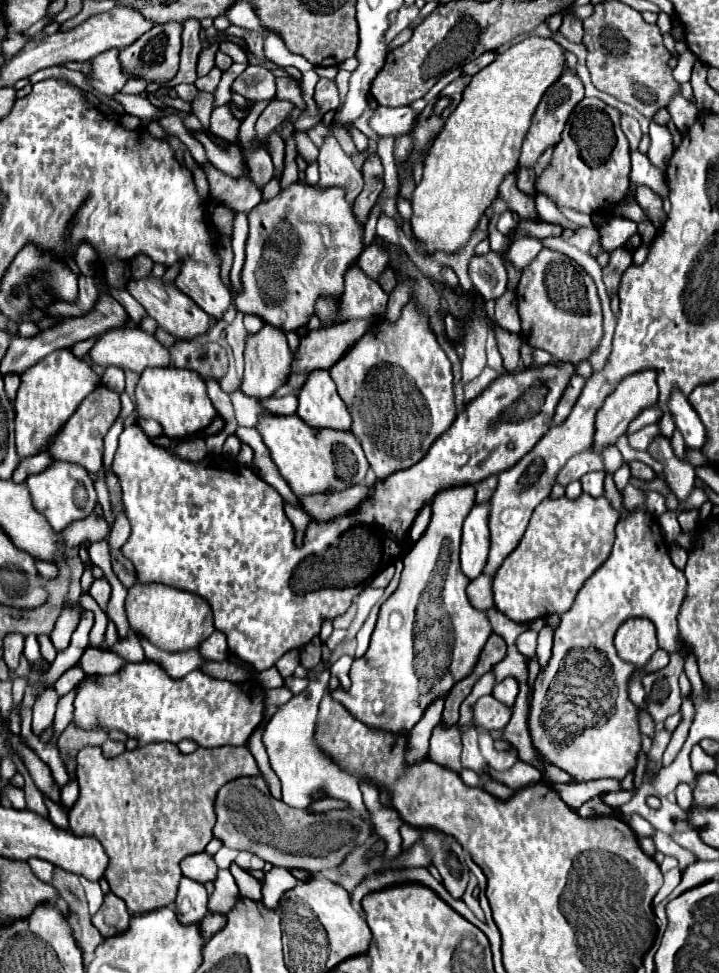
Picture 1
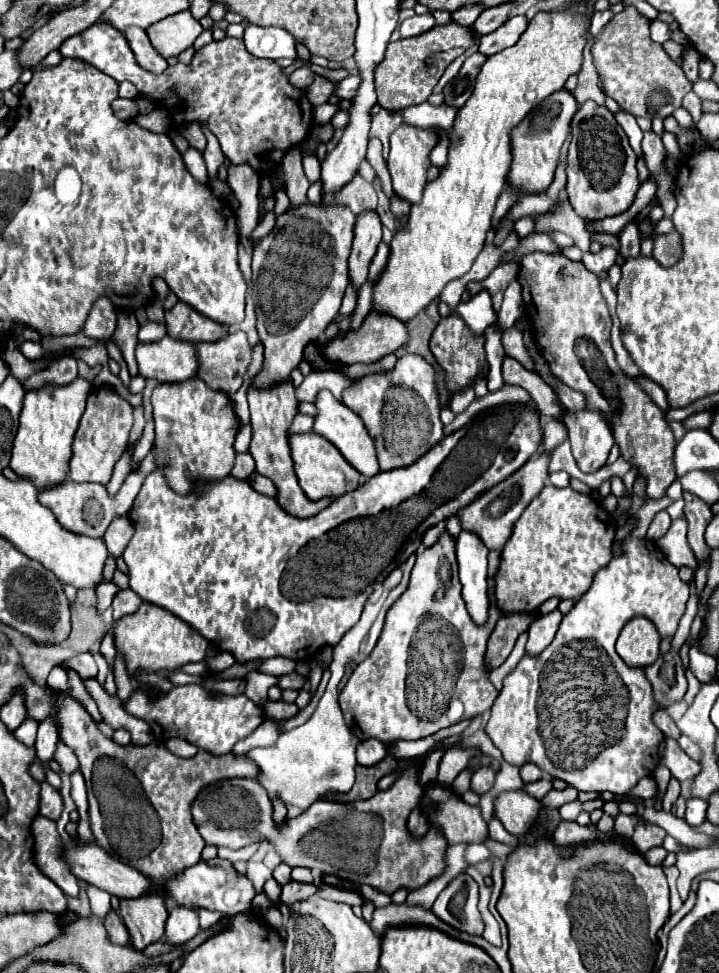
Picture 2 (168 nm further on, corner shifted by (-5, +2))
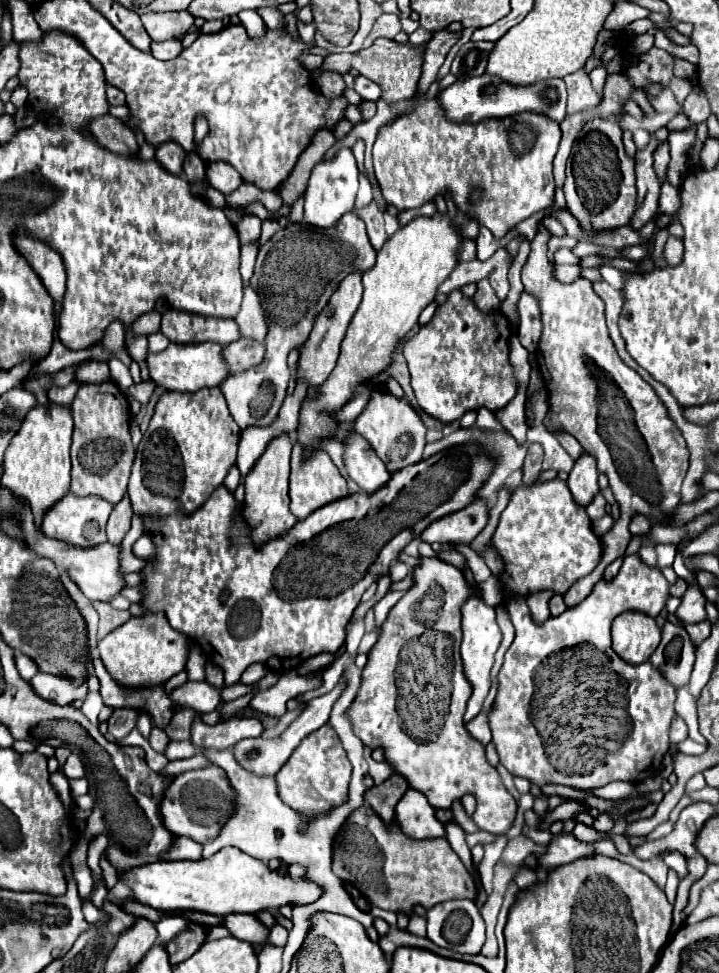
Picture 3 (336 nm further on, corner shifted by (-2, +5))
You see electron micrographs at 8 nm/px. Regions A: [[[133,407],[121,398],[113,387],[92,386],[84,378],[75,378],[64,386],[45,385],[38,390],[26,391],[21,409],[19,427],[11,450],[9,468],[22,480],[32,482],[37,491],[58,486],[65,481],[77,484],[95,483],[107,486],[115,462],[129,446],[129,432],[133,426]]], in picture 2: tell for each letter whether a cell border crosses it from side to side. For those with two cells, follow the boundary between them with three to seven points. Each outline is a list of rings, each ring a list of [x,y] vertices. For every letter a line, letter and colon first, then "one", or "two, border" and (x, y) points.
A: two, border (92, 386), (73, 436), (67, 475), (69, 479)

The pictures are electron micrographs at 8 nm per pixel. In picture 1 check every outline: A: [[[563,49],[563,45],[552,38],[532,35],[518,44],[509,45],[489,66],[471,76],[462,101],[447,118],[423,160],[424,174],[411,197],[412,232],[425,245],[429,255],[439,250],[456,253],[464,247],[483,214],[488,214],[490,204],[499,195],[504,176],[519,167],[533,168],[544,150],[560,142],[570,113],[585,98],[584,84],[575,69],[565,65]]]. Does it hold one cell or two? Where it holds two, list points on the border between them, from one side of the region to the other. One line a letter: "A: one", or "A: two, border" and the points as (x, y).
A: two, border (564, 64), (560, 75), (545, 90), (535, 108), (521, 143), (518, 167)

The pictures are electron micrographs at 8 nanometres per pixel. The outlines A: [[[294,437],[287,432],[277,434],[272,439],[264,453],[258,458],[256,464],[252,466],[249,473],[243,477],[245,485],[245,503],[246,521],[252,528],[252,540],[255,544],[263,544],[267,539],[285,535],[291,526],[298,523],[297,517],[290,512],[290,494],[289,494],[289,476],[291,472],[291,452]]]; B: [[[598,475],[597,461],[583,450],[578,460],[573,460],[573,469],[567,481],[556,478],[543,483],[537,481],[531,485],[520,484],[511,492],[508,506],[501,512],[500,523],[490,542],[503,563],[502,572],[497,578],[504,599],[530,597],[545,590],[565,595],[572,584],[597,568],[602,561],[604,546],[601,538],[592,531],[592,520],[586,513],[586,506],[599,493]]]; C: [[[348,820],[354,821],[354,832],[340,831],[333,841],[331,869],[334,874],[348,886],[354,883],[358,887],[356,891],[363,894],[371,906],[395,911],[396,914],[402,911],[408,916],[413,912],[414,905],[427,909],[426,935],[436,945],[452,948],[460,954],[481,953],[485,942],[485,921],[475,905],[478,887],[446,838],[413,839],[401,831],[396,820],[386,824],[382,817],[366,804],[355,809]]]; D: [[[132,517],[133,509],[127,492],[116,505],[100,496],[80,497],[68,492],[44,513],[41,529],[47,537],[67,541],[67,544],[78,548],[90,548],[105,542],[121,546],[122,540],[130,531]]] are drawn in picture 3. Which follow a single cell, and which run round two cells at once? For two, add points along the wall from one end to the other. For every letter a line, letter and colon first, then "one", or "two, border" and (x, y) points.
A: one
B: two, border (566, 481), (565, 483), (573, 497), (585, 506)
C: two, border (474, 900), (466, 898), (448, 899), (434, 904), (427, 910)
D: two, border (115, 505), (104, 527), (107, 541)

